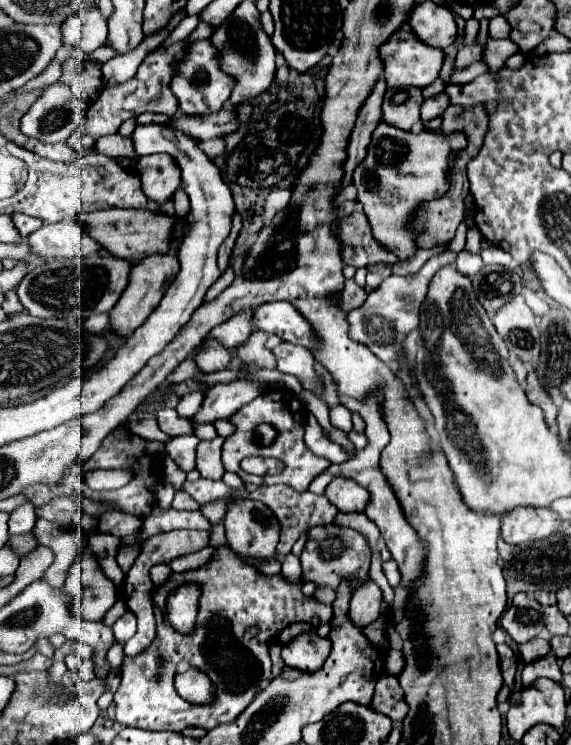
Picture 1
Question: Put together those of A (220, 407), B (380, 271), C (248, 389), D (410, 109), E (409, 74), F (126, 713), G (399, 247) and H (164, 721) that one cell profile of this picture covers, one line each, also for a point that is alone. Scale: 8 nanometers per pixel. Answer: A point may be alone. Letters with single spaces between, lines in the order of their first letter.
A C
B
D
E
F H
G

